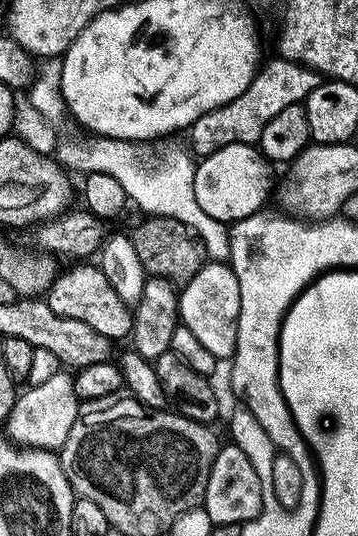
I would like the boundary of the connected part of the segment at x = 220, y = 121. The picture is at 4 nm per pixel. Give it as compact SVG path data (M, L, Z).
M274 57L267 63L258 70L251 85L247 85L243 93L239 93L239 97L211 109L211 113L203 113L203 117L199 117L188 128L187 136L189 135L189 143L193 146L194 156L208 156L224 146L236 143L260 144L263 129L267 121L275 117L275 113L287 109L287 105L304 104L305 98L323 82L322 76L309 67L302 67L300 63L292 63L280 57Z

